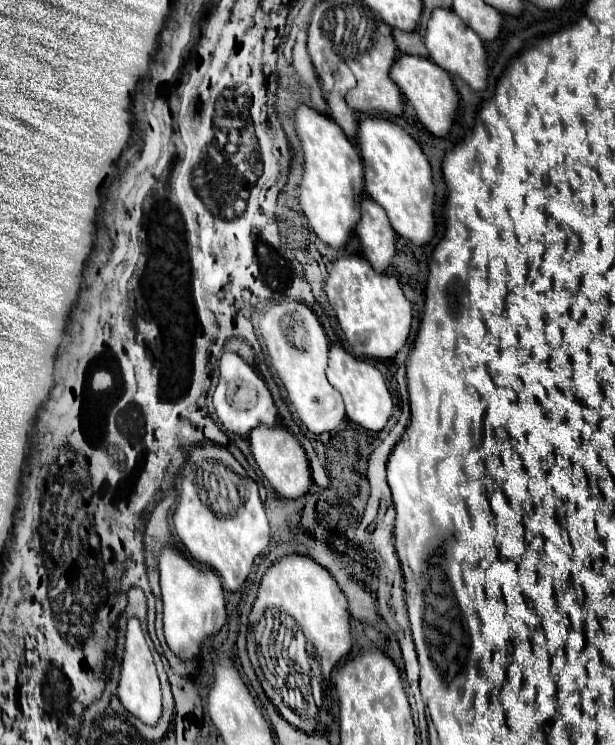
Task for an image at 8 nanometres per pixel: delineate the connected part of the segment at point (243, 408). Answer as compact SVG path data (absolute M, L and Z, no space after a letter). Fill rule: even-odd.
M225 352L219 360L219 384L213 396L213 406L229 432L239 436L249 434L257 426L275 426L277 424L277 408L273 404L271 392L267 390L265 382L255 374L255 370L235 352Z

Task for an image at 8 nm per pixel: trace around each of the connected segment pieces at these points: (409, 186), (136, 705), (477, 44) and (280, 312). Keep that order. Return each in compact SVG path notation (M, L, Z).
M369 116L359 122L357 142L365 166L365 194L385 208L399 236L417 246L427 244L435 232L435 188L431 182L431 166L419 144L401 126L381 116Z
M129 618L129 622L127 622L127 638L125 638L125 652L123 652L123 662L121 662L117 698L133 716L137 716L145 724L155 724L161 716L159 676L155 670L153 654L145 642L145 636L143 636L143 630L141 630L141 624L137 618Z
M449 8L433 10L427 30L425 30L425 46L429 50L431 62L441 66L445 72L463 78L473 90L485 90L485 86L487 86L485 46L483 46L481 38L453 10L449 10Z
M301 302L273 304L261 314L259 330L265 340L269 368L283 382L287 396L295 406L301 422L313 434L333 430L345 418L345 408L341 396L325 378L329 340L313 310Z

